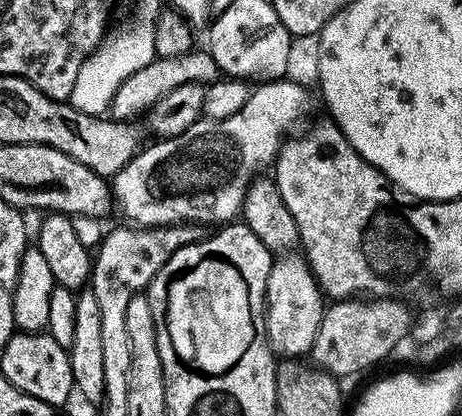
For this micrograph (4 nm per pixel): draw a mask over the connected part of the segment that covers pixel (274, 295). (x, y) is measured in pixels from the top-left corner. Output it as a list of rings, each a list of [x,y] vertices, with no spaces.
[[[298,252],[279,257],[271,265],[266,281],[266,339],[275,355],[298,360],[309,355],[324,313],[323,291],[320,289],[310,263]]]

